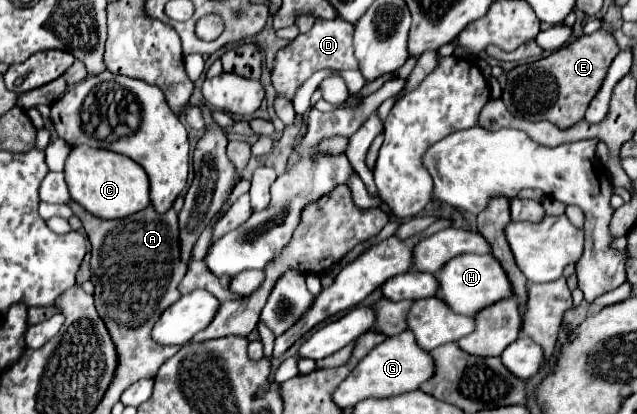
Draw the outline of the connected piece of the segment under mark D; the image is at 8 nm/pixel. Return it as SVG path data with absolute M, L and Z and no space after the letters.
M316 20L314 28L306 34L298 34L288 46L280 48L274 58L274 68L272 68L272 84L276 92L284 96L294 96L296 88L312 76L316 70L322 68L358 68L358 62L352 52L352 32L354 24L350 22L330 22L330 20Z

